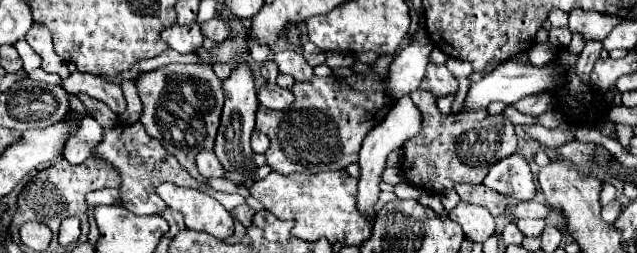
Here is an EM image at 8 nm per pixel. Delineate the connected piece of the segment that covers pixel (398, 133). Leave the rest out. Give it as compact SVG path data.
M403 97L401 101L397 101L397 105L391 107L391 111L387 113L387 117L369 131L369 135L365 137L361 151L359 151L359 165L361 165L361 179L359 179L359 193L357 193L357 207L361 213L365 213L369 219L375 217L375 203L377 203L377 195L379 195L379 181L381 181L381 173L385 169L385 159L393 149L399 149L407 139L415 137L423 127L423 115L417 109L417 105L411 101L411 97Z

